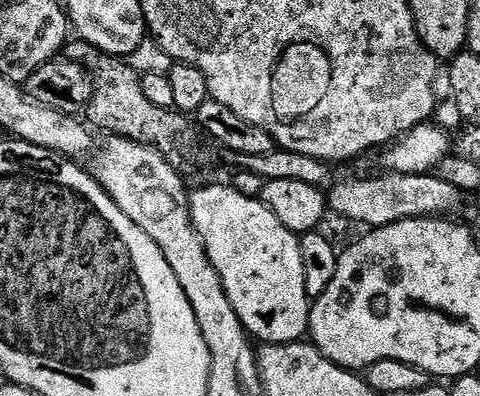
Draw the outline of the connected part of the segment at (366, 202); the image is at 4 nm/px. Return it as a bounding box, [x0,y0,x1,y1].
[328,174,464,229]

